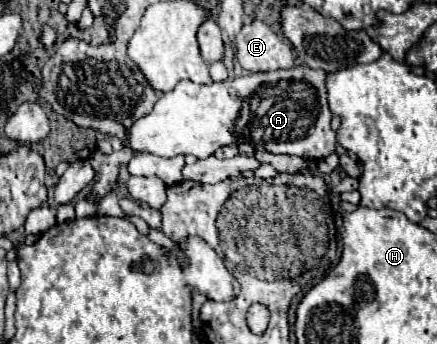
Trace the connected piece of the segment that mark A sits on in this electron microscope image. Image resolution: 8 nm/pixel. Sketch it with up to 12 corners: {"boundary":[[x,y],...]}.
{"boundary":[[324,72],[182,80],[112,148],[336,150]]}

